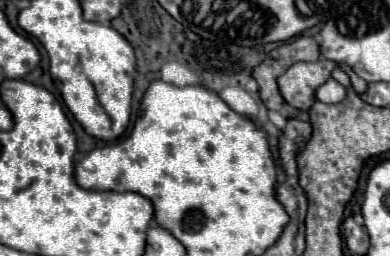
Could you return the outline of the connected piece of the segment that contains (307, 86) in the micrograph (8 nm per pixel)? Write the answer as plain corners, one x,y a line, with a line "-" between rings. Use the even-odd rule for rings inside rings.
318,59
314,63
294,63
286,69
286,73
282,73
278,77
278,87
280,93
284,97
284,101
296,109
304,109
308,111
308,105
314,101
314,91
316,87
320,87
322,83
326,83
330,79
330,71
332,71
332,61
328,59

